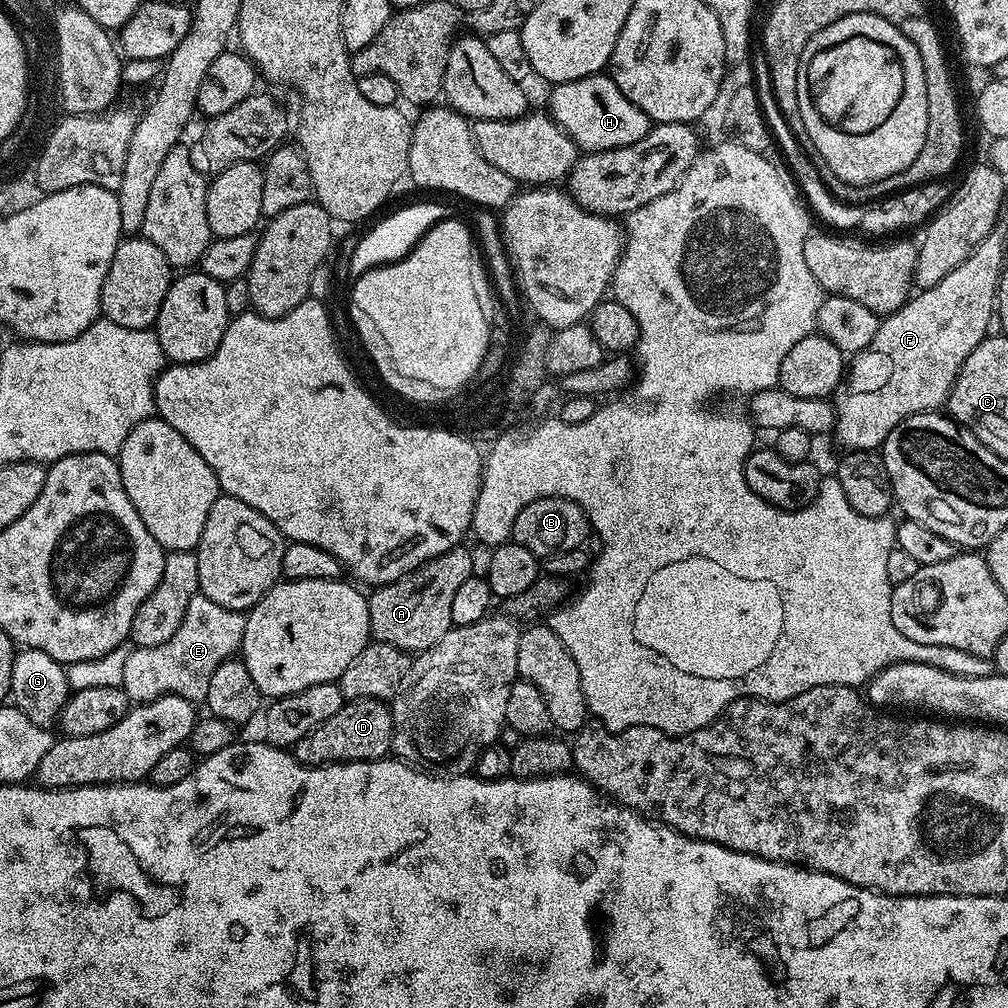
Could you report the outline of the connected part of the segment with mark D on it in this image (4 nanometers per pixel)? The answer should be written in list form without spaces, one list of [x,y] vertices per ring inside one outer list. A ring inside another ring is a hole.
[[[358,698],[344,703],[342,710],[331,718],[326,718],[322,726],[314,726],[306,738],[298,738],[294,745],[294,755],[298,762],[317,768],[323,764],[349,764],[382,760],[392,752],[392,709],[383,700]]]

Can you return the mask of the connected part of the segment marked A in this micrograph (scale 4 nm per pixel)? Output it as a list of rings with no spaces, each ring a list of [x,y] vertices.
[[[457,546],[430,562],[419,564],[402,578],[379,585],[373,591],[376,593],[368,596],[371,639],[398,646],[409,654],[425,652],[434,646],[434,642],[438,642],[438,638],[442,638],[442,634],[453,628],[450,609],[454,593],[460,589],[462,582],[466,582],[466,578],[473,575],[471,554],[464,546]]]

